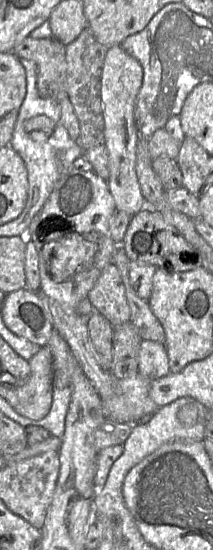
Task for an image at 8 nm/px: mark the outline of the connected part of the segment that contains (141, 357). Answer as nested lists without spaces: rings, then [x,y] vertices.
[[[142,340],[138,354],[138,374],[148,379],[170,374],[169,358],[164,343]]]

